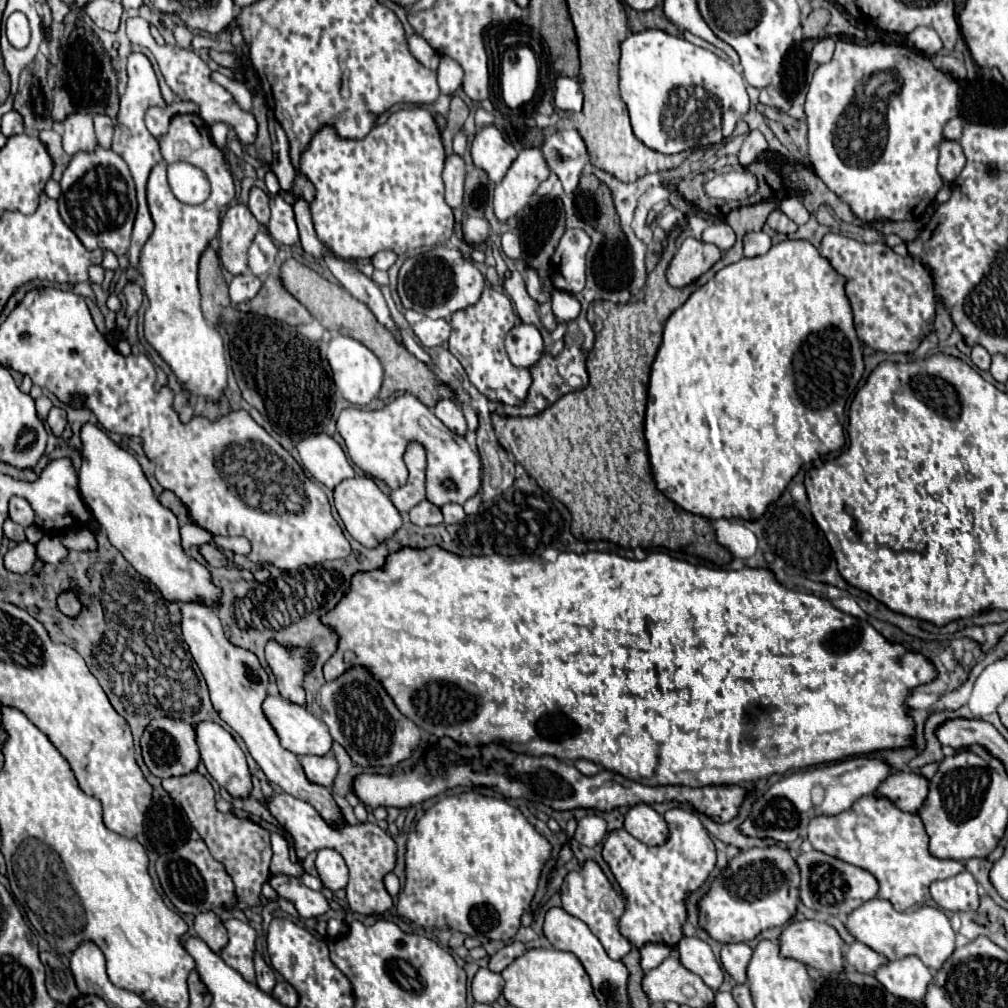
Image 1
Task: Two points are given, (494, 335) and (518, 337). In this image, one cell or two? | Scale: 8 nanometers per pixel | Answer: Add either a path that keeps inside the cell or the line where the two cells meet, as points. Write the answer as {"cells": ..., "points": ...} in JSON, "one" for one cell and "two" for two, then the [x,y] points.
{"cells":"two","points":[[518,320],[514,328],[511,328],[505,334],[506,353],[512,365],[530,370]]}

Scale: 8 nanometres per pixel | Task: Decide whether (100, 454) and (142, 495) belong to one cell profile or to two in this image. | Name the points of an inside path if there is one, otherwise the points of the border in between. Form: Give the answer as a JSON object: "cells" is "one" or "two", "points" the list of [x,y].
{"cells":"one","points":[[142,489]]}

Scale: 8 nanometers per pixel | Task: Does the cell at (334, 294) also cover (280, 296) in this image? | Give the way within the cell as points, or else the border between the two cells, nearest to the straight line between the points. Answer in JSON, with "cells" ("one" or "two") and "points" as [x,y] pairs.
{"cells":"two","points":[[278,267],[284,287],[298,301],[301,301],[302,305],[306,306],[312,317]]}

